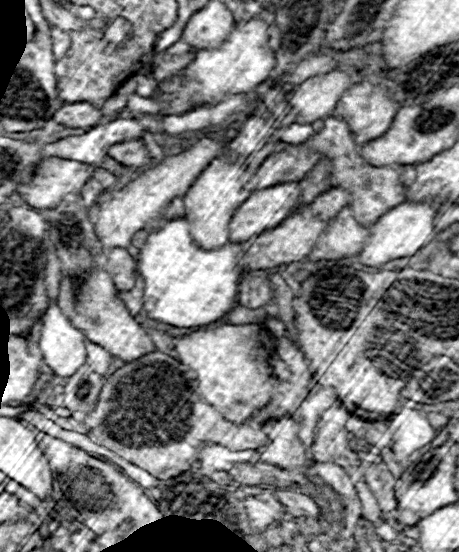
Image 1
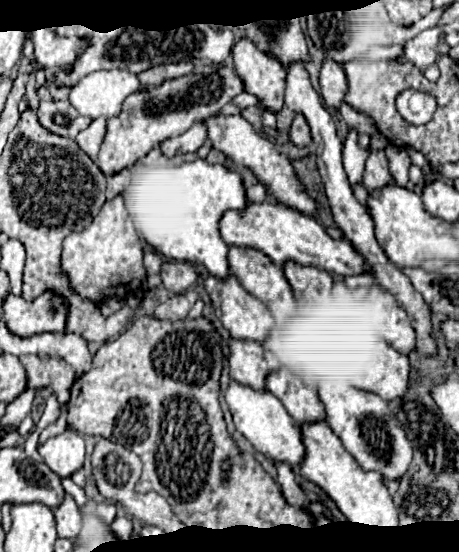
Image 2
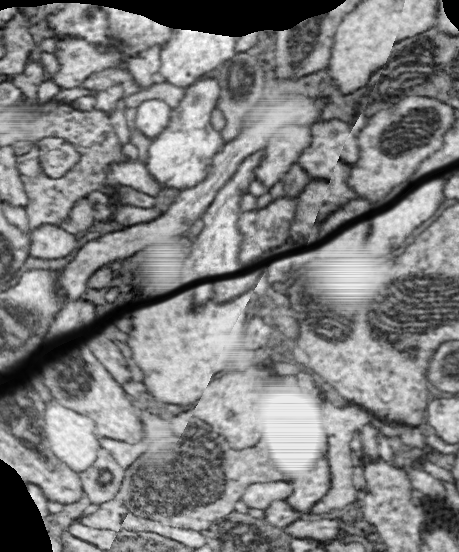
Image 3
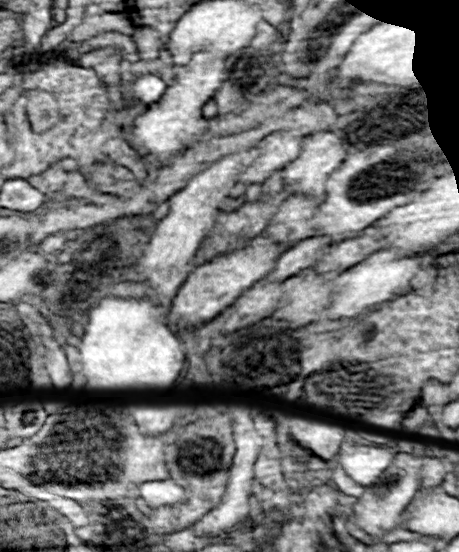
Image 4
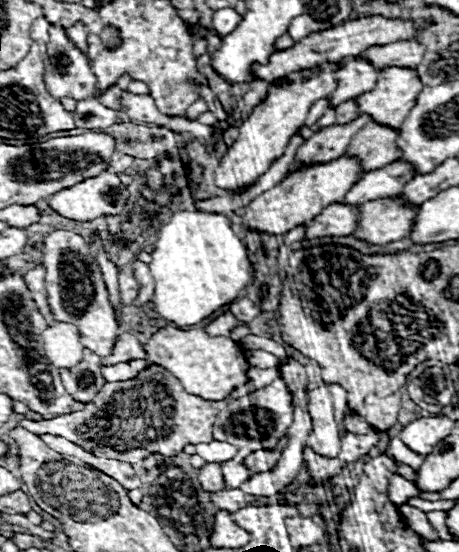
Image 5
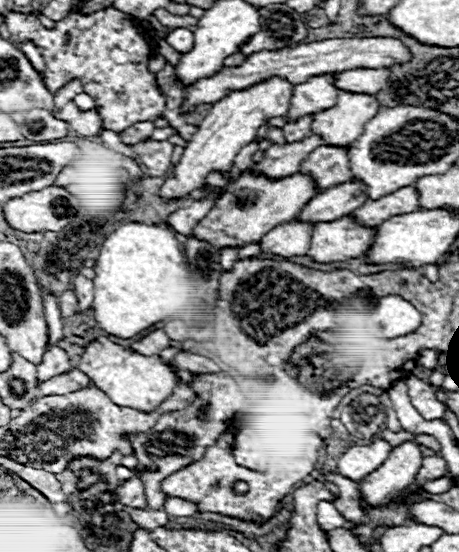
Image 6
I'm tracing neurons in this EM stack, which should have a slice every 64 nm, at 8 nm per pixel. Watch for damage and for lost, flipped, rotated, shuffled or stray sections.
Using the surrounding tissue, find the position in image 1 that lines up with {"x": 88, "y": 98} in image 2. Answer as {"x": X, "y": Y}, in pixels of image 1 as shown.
{"x": 66, "y": 358}

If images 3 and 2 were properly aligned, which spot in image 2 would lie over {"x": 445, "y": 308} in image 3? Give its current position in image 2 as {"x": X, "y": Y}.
{"x": 172, "y": 465}

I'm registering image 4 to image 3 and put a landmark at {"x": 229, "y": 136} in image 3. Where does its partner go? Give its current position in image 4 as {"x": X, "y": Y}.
{"x": 216, "y": 129}

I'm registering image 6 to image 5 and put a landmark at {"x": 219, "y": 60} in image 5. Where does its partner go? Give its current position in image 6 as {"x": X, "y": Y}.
{"x": 170, "y": 77}

